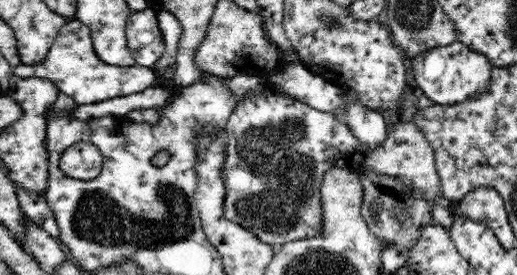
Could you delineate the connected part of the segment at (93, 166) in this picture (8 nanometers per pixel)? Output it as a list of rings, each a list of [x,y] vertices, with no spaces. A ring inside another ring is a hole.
[[[77,143],[63,151],[60,159],[60,170],[66,176],[85,181],[99,176],[102,165],[102,152],[92,143]]]

